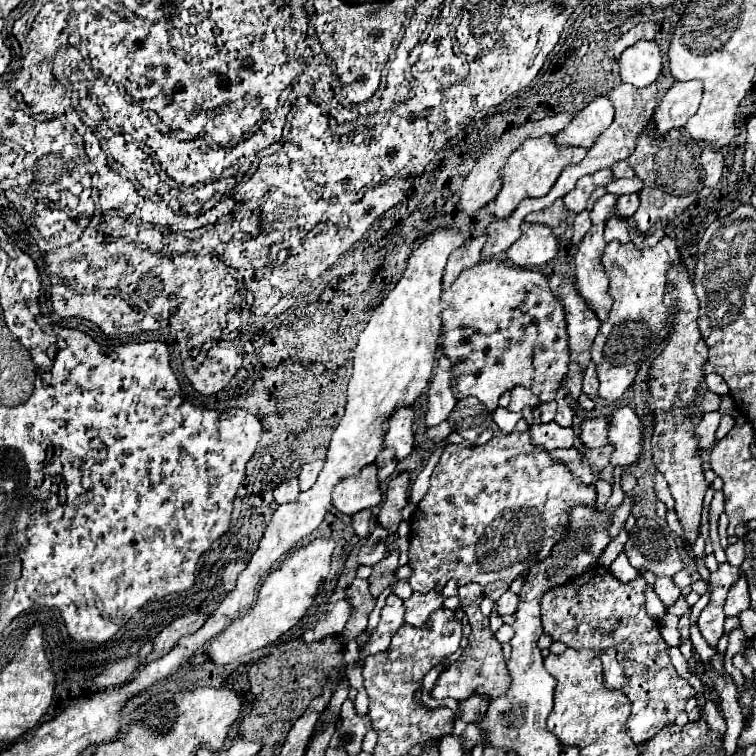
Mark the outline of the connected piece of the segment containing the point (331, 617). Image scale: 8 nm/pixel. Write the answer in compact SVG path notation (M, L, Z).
M340 599L332 611L324 613L324 617L318 621L318 625L314 629L310 629L302 635L302 639L306 643L312 643L312 641L322 641L324 637L340 635L348 617L350 617L350 605L346 599Z

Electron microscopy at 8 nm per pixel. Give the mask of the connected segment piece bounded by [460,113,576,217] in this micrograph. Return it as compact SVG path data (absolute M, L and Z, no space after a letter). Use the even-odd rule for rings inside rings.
M558 113L558 115L546 117L546 119L542 119L542 121L526 123L526 125L522 125L522 127L518 127L518 129L506 131L500 141L496 141L482 157L476 159L472 173L470 173L470 175L466 177L466 181L462 183L462 191L460 191L460 207L462 207L462 211L464 211L468 217L472 217L472 215L476 215L478 209L486 207L486 205L500 193L500 185L502 185L500 171L502 171L502 167L504 167L504 161L510 157L512 151L516 151L516 147L520 147L520 145L522 145L526 139L530 139L530 137L558 135L558 133L572 121L574 115L576 115L576 113Z

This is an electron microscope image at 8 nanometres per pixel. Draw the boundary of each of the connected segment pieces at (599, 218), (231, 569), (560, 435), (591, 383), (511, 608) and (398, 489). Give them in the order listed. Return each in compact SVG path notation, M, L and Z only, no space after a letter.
M606 193L600 201L596 201L592 213L590 213L590 219L592 219L592 227L590 231L584 235L580 247L578 247L578 253L576 253L576 287L580 291L580 295L584 297L584 301L594 309L598 321L606 321L608 313L610 313L610 307L612 307L612 297L608 293L608 285L610 285L610 279L606 275L606 269L602 265L602 253L604 253L604 247L606 247L606 241L604 241L604 225L606 225L606 219L614 213L616 205L616 197L612 197L610 193Z
M244 561L240 563L230 563L226 569L224 569L224 575L222 575L222 581L224 581L224 589L226 591L232 591L234 585L236 585L236 577L240 575L240 571L246 567Z
M538 408L533 409L534 419L530 433L532 433L532 445L554 451L562 447L572 447L574 445L574 431L560 427L556 421L552 423L542 423Z
M594 363L588 365L586 373L584 373L584 389L586 395L596 395L598 393L598 377L596 377L596 367Z
M506 591L498 601L496 601L496 611L500 615L512 615L516 613L516 607L518 607L518 595L512 593L512 591Z
M400 473L388 483L382 509L378 513L378 523L386 527L390 533L398 531L398 525L402 521L402 509L408 503L408 487L410 487L410 473Z

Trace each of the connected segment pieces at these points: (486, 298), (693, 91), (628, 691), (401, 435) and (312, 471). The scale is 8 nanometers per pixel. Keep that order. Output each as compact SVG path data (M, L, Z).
M490 259L490 261L482 261L474 267L464 269L458 279L442 291L442 303L444 303L444 311L442 311L442 321L444 321L444 337L442 337L442 349L446 353L446 357L452 361L452 371L456 375L454 379L454 393L458 399L464 399L468 395L478 397L490 411L498 409L498 399L506 393L512 391L516 385L524 385L528 389L534 391L534 395L540 397L540 401L552 401L556 397L556 391L568 371L568 333L566 333L566 319L564 319L564 307L560 303L560 299L552 293L552 289L548 287L548 277L538 271L538 269L526 269L526 267L512 267L506 265L500 259Z
M674 81L674 85L668 89L660 105L656 107L654 113L656 131L664 135L670 129L684 127L686 121L696 113L702 93L704 93L702 81Z
M586 571L572 581L554 587L542 595L542 625L544 631L552 635L554 641L562 641L572 649L592 649L602 661L604 667L604 685L608 689L620 689L632 703L632 713L628 717L626 729L636 745L650 741L660 729L674 723L674 719L684 711L684 705L690 697L694 697L692 685L682 679L670 663L668 643L660 635L660 625L646 613L646 597L644 597L646 579L638 577L632 583L620 583L610 571Z
M400 407L390 417L390 429L384 437L384 447L392 447L396 451L396 461L402 461L412 453L412 447L414 447L412 423L414 423L412 407Z
M312 461L312 463L308 463L308 465L302 467L302 473L300 473L300 477L298 477L302 491L304 491L304 489L310 489L310 487L316 483L318 473L322 471L322 467L324 467L324 461Z

